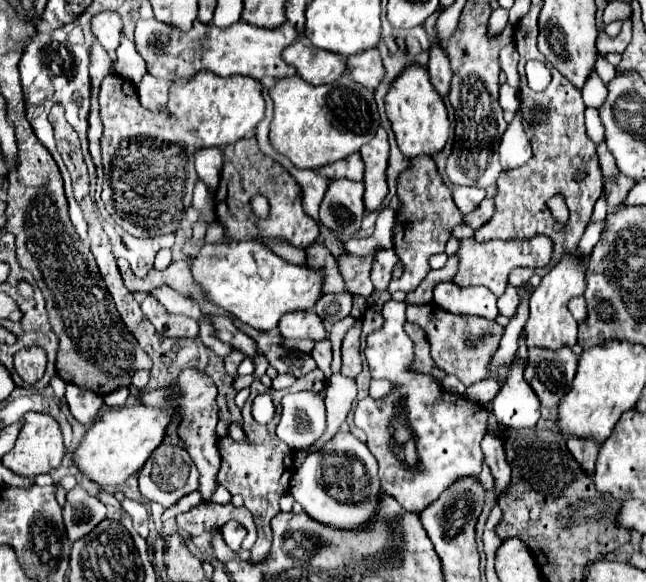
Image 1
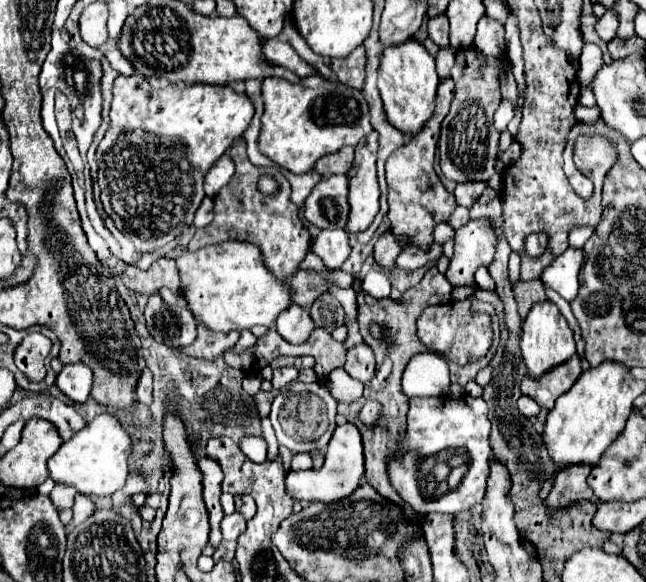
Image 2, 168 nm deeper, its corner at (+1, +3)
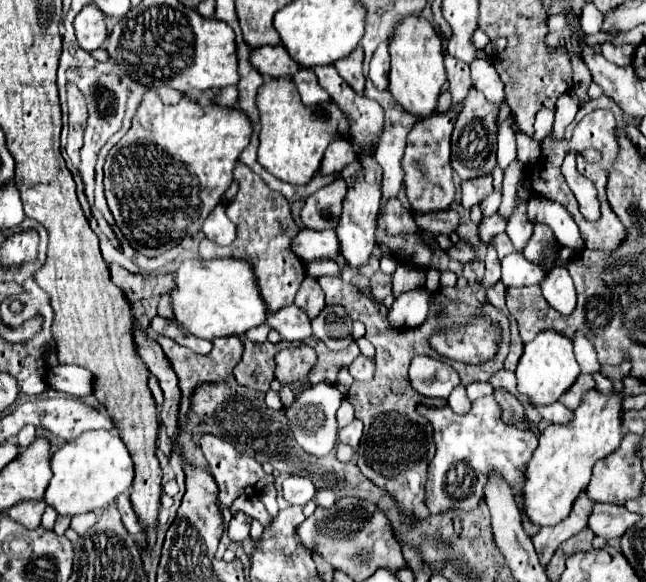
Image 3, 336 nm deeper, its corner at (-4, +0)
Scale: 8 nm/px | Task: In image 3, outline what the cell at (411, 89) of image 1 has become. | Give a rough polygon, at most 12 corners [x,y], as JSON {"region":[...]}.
{"region":[[408,15],[390,35],[388,91],[416,119],[446,71],[436,29]]}

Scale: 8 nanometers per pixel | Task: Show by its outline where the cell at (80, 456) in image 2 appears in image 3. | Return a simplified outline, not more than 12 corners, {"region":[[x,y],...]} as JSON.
{"region":[[118,431],[52,455],[44,501],[62,515],[110,505],[134,479]]}

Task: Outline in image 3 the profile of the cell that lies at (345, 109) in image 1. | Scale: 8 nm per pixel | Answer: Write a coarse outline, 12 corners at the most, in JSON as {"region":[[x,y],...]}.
{"region":[[290,77],[266,81],[256,105],[258,163],[306,185],[326,147],[348,139],[332,101],[304,105]]}

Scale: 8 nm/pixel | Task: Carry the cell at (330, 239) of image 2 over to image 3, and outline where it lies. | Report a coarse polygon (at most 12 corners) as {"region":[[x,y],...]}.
{"region":[[302,229],[292,251],[304,261],[340,261],[334,231]]}

